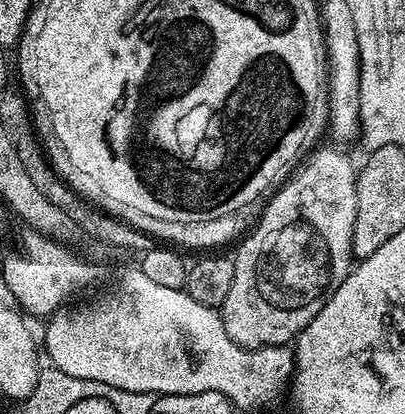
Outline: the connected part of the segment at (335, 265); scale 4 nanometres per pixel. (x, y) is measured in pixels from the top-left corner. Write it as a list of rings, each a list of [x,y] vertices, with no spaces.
[[[318,146],[304,160],[300,170],[264,205],[255,226],[240,240],[237,255],[232,256],[235,278],[227,292],[227,301],[221,303],[219,310],[227,337],[231,337],[235,345],[252,349],[292,344],[349,276],[355,259],[353,230],[357,220],[357,171],[355,163],[353,167],[343,152],[323,146]]]

